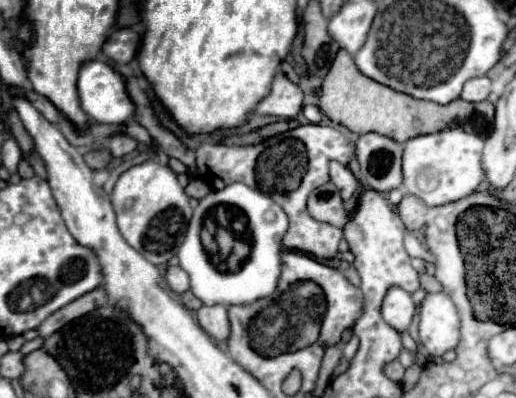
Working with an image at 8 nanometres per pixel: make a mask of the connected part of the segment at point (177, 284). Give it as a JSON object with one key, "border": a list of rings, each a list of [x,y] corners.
{"border":[[[168,267],[168,269],[166,269],[166,283],[168,283],[170,291],[174,291],[176,295],[182,295],[182,293],[188,291],[188,287],[190,287],[188,273],[182,271],[180,267]]]}

